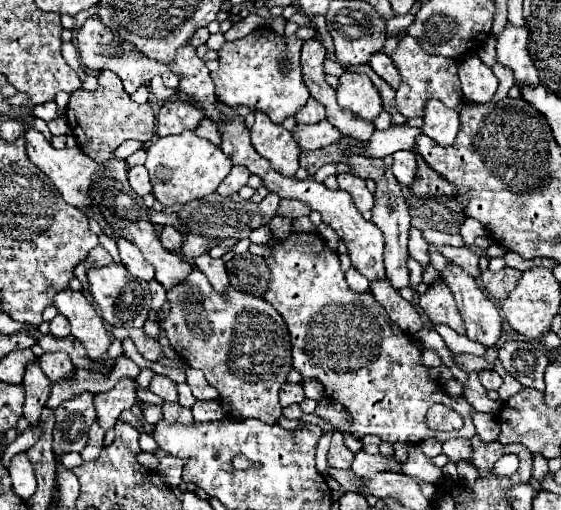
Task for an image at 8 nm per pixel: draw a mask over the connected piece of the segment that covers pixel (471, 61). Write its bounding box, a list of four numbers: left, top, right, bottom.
[458,56,498,104]

